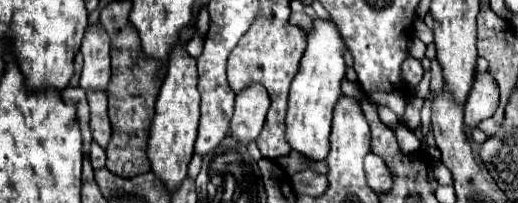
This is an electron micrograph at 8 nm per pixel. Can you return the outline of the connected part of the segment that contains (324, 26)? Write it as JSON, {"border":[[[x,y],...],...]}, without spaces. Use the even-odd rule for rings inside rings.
{"border":[[[314,18],[312,30],[308,32],[308,46],[300,60],[298,74],[290,86],[290,102],[286,114],[286,140],[294,150],[304,154],[308,160],[318,162],[328,154],[328,136],[332,124],[332,110],[342,96],[342,80],[346,78],[346,42],[334,20]]]}

